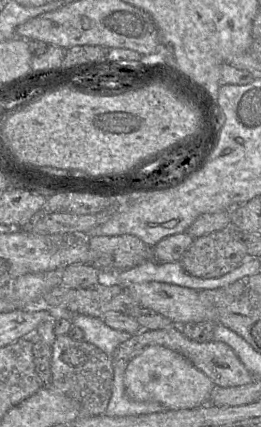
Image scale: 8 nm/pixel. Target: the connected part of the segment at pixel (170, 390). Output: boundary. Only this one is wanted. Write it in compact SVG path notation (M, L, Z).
M159 345L146 347L125 370L127 395L139 402L157 402L165 409L193 409L208 404L215 384L181 354Z

